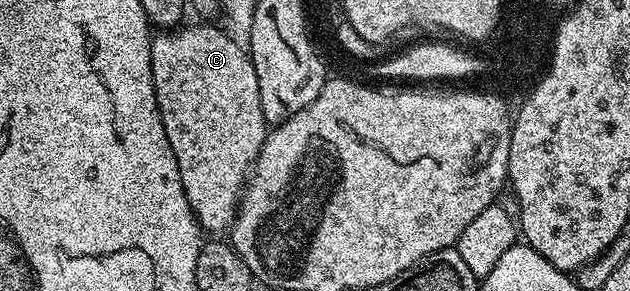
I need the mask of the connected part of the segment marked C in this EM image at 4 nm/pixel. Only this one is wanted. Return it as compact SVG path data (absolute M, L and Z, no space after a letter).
M200 22L191 28L179 27L177 30L162 30L150 42L150 57L152 58L152 82L156 90L156 106L160 110L160 122L164 122L164 134L168 134L168 146L172 146L172 154L176 154L176 166L180 170L180 182L184 194L188 198L190 208L198 220L198 225L210 234L222 234L234 223L234 216L238 212L238 201L243 187L248 179L248 173L254 166L254 159L266 141L268 125L264 118L264 110L260 106L260 82L256 82L256 70L250 61L250 53L241 44L225 32L221 27L213 28L210 22Z

